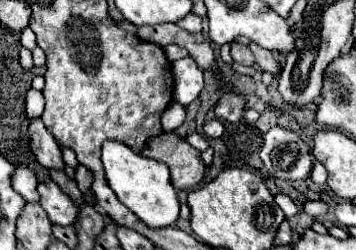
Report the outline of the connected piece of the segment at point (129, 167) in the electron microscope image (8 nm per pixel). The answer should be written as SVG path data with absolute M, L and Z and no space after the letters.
M109 140L103 144L101 162L107 174L107 182L111 190L117 194L119 202L131 208L133 214L137 214L147 226L165 228L175 224L175 220L179 218L179 200L175 188L171 186L169 168L163 162L135 154L131 148L117 140Z

